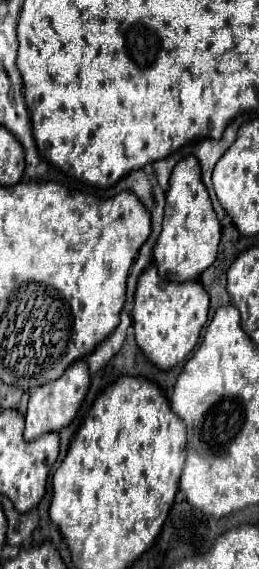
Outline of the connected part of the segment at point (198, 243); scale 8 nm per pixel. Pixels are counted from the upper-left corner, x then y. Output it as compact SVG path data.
M191 155L177 163L169 191L167 191L167 207L163 219L163 231L153 247L153 259L163 279L171 281L191 281L199 279L201 273L213 265L217 259L217 247L221 239L221 223L211 205L209 193L201 181L199 161Z

